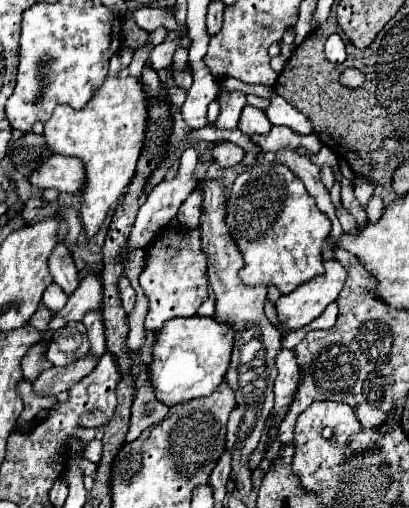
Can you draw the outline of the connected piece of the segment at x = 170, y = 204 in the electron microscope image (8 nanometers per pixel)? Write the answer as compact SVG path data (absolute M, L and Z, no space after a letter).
M185 149L185 151L181 153L181 157L179 157L179 175L177 175L173 181L163 181L163 183L159 183L159 185L149 193L147 201L139 207L137 221L135 221L135 225L133 225L133 229L131 229L131 239L129 239L129 243L127 243L127 251L123 253L123 267L127 267L127 263L129 263L129 249L131 249L131 247L141 247L141 249L145 249L147 243L153 239L153 235L155 235L161 227L165 227L171 219L177 217L177 211L179 211L181 203L183 203L183 201L193 193L193 189L195 189L195 183L197 183L197 179L195 179L195 165L197 165L197 151L195 151L195 149Z

